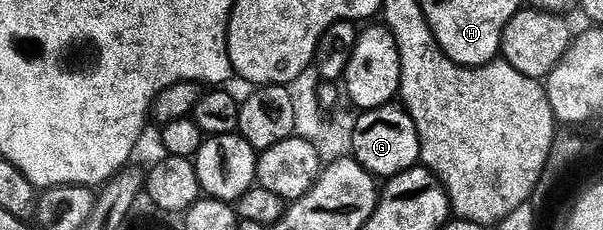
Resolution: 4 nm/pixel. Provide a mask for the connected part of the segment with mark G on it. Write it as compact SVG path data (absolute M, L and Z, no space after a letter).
M390 103L378 109L367 109L357 117L353 127L352 156L368 173L378 179L388 179L408 169L418 168L421 160L419 131L408 109Z

